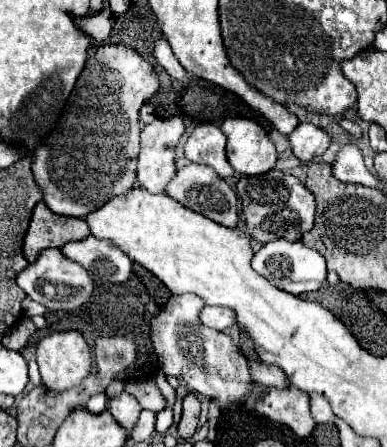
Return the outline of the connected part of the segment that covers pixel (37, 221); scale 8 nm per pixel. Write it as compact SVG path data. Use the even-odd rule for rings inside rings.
M39 201L31 217L29 231L25 235L23 253L29 263L35 263L43 249L63 247L69 241L79 241L89 235L91 231L85 219L57 215L43 201Z

